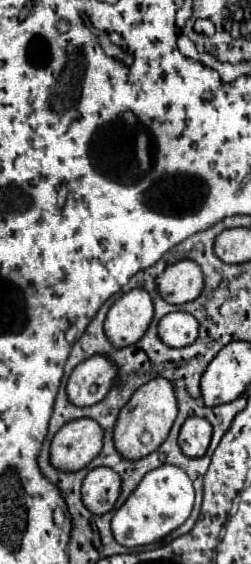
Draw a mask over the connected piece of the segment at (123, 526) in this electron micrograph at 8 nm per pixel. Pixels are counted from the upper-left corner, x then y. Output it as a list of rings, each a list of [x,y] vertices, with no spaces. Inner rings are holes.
[[[163,465],[149,471],[141,485],[131,493],[131,497],[113,515],[113,535],[115,541],[125,547],[139,547],[161,541],[173,529],[177,529],[191,515],[193,509],[193,483],[187,473],[173,465]]]

